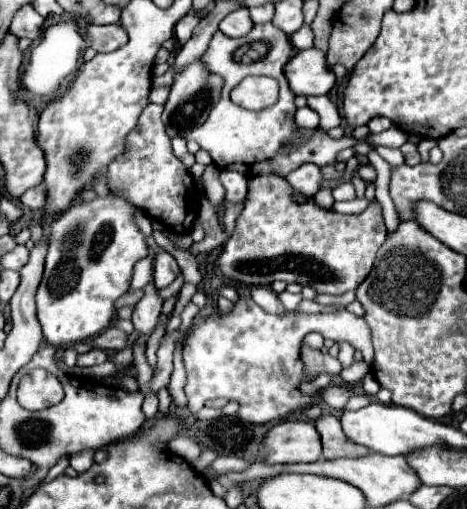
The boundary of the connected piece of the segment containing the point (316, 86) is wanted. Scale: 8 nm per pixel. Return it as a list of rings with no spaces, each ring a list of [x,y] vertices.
[[[317,49],[297,51],[285,67],[295,95],[327,95],[335,85],[335,73],[327,63],[327,55]]]

